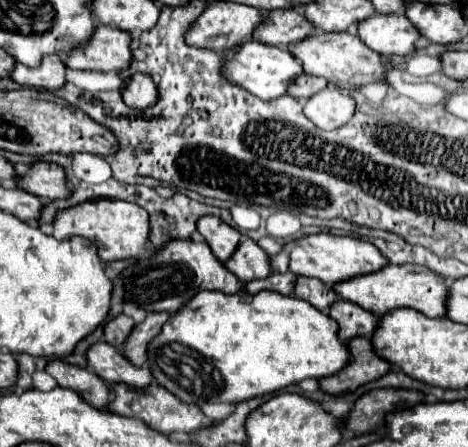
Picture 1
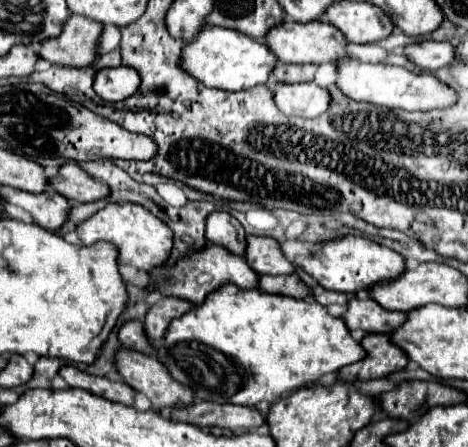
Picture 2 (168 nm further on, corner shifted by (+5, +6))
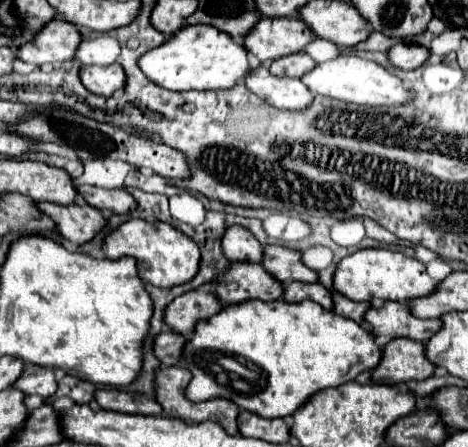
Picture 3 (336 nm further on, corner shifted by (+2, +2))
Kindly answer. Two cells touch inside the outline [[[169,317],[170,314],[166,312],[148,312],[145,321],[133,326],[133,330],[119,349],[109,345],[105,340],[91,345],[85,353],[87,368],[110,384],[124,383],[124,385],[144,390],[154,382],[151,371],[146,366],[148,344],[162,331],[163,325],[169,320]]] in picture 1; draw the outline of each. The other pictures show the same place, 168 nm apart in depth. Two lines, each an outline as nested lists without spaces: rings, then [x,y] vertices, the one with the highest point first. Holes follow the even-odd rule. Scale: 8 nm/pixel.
[[[148,312],[145,321],[133,326],[125,343],[119,348],[121,355],[134,367],[146,366],[148,344],[162,331],[169,317],[170,314],[166,312]]]
[[[105,340],[91,345],[86,352],[87,368],[110,384],[124,383],[124,385],[144,390],[154,382],[147,366],[134,367],[134,364],[129,363],[121,355],[118,348],[109,345]]]

